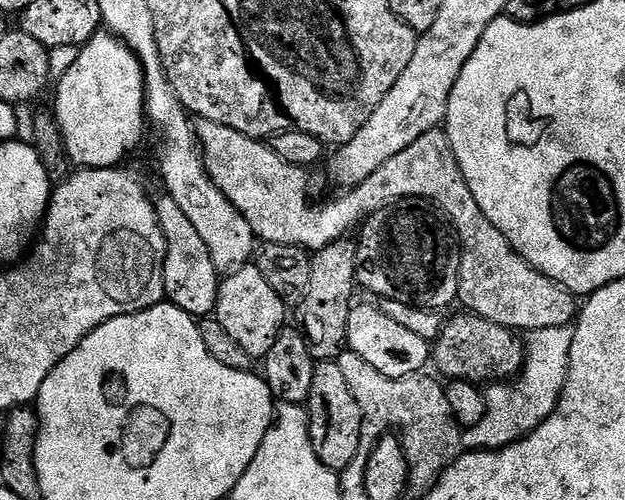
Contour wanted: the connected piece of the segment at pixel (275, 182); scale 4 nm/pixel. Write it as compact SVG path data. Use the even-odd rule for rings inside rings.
M198 120L195 128L207 175L213 180L215 187L219 187L219 191L223 191L223 195L227 195L227 199L235 203L243 219L251 223L251 231L257 236L258 242L299 245L316 251L336 241L346 240L352 234L349 233L352 229L353 232L360 230L361 226L383 207L410 199L431 201L448 218L457 234L461 246L457 295L460 304L465 304L464 308L468 312L483 319L491 319L491 323L499 323L499 327L507 327L514 331L532 331L574 324L579 312L578 298L559 283L547 279L547 275L535 271L535 267L531 267L527 259L523 259L523 255L513 250L503 231L499 231L499 227L495 227L495 223L491 223L491 219L483 215L483 207L475 203L475 195L471 195L471 187L467 187L467 179L463 179L463 171L459 171L459 159L455 159L455 151L451 151L451 139L445 134L444 128L438 127L427 131L427 135L419 135L419 139L411 143L411 147L399 151L395 159L387 159L387 163L383 163L383 167L379 167L379 171L372 173L362 185L346 188L334 201L317 206L309 205L310 174L298 165L279 159L272 144L243 135L231 127L223 127L223 123Z

